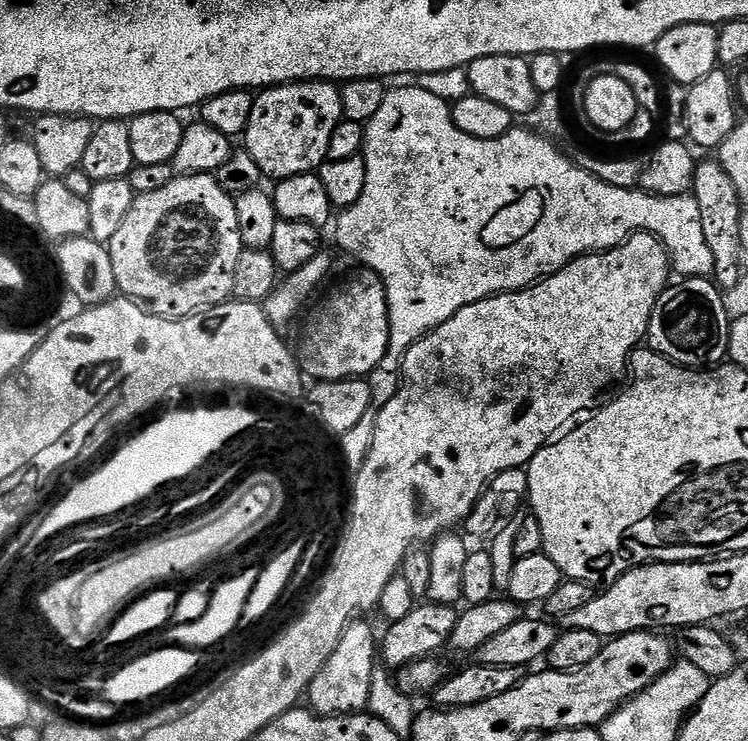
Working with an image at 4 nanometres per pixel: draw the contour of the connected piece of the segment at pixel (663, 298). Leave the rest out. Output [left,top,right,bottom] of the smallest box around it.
[647,278,730,370]

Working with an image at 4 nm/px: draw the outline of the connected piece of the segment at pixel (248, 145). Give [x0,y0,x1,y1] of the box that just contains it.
[242,80,343,182]

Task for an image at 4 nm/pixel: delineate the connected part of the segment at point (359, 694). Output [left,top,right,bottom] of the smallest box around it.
[306,618,378,716]

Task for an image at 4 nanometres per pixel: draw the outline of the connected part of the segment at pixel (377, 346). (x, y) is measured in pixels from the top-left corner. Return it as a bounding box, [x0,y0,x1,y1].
[302,270,390,381]

